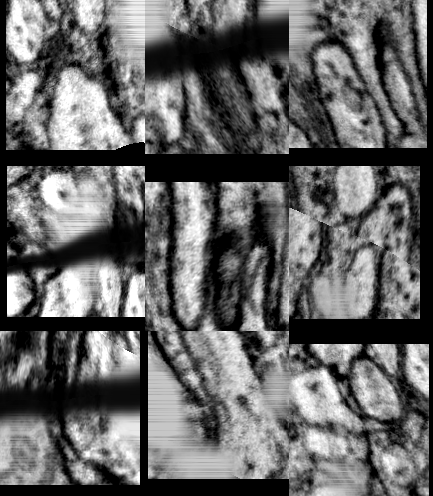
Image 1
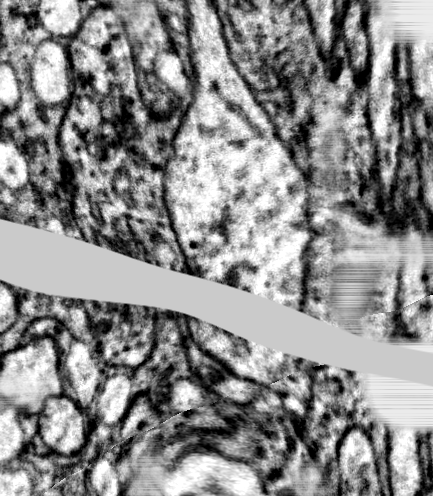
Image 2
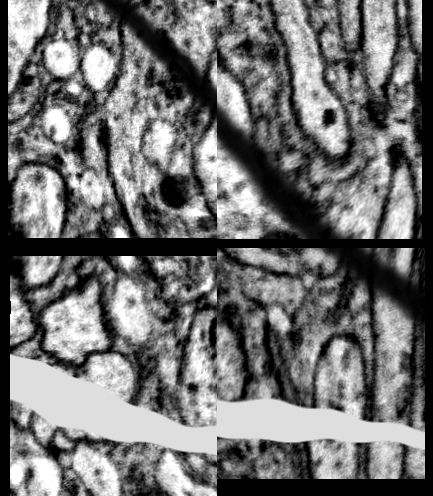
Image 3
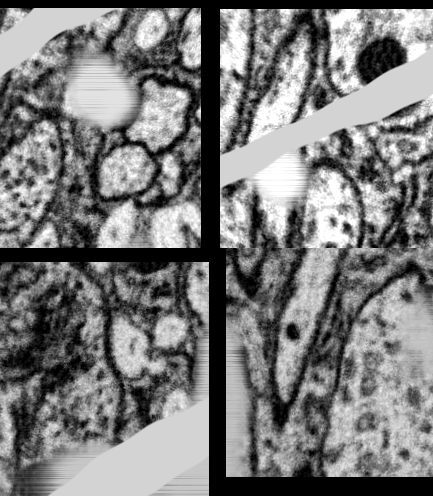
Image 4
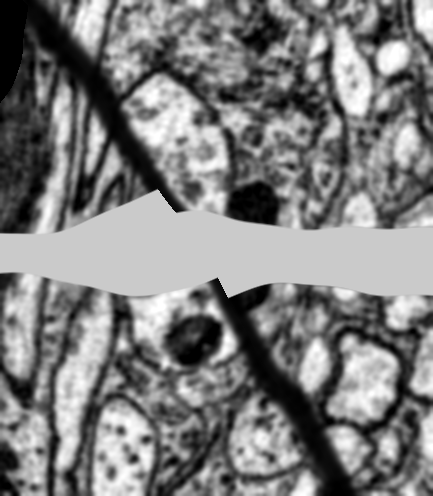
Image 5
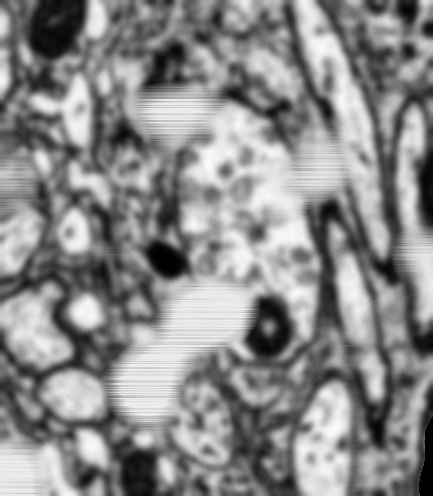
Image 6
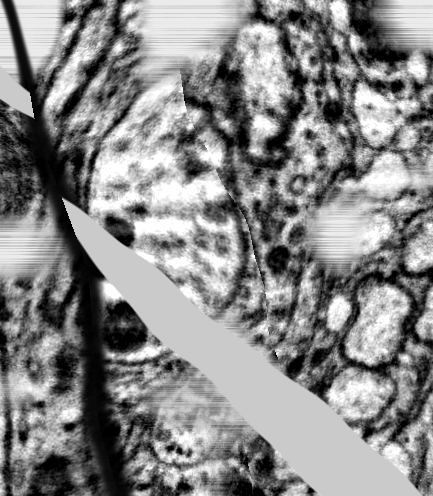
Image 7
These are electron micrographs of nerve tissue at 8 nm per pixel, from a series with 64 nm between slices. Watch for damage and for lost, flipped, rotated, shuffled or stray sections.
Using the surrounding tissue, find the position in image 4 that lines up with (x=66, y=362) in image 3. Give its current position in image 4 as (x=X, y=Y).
(x=164, y=151)

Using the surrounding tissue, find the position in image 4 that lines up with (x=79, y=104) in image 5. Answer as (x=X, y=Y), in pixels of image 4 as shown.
(x=258, y=363)

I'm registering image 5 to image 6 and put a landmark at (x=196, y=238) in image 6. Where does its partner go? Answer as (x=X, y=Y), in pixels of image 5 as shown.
(x=212, y=179)

